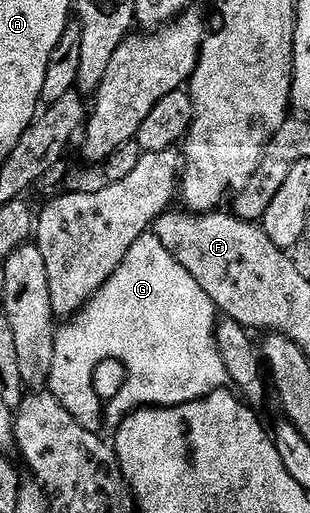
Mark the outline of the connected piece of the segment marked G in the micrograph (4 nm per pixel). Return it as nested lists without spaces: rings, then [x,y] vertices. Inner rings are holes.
[[[141,239],[138,243],[134,243],[134,247],[130,247],[130,251],[126,255],[126,259],[122,259],[118,271],[114,271],[112,278],[89,299],[87,305],[75,317],[57,328],[56,346],[54,347],[54,367],[50,373],[47,388],[58,399],[58,403],[62,403],[62,407],[66,407],[66,411],[70,411],[70,415],[74,415],[74,419],[78,419],[78,423],[82,423],[82,427],[86,427],[91,433],[100,433],[102,429],[100,427],[102,402],[95,391],[96,365],[102,363],[102,359],[118,359],[122,362],[128,371],[129,382],[133,386],[136,384],[138,392],[144,393],[143,404],[145,406],[167,407],[169,405],[185,405],[188,401],[197,401],[199,397],[209,397],[214,391],[223,389],[229,384],[227,367],[222,361],[222,355],[219,354],[219,345],[216,342],[217,324],[217,307],[210,299],[210,295],[206,295],[206,291],[202,291],[202,287],[198,287],[194,275],[190,275],[190,271],[186,271],[186,267],[182,267],[182,263],[178,263],[178,259],[174,259],[174,255],[170,255],[170,251],[166,251],[166,247],[162,247],[160,241]]]

